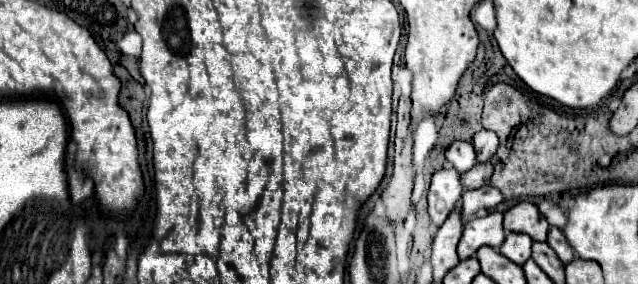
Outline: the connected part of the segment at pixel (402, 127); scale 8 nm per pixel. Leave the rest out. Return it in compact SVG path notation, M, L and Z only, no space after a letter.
M402 98L396 110L396 142L394 142L394 172L388 188L382 190L382 202L390 220L404 220L412 206L412 132L410 132L410 98Z

